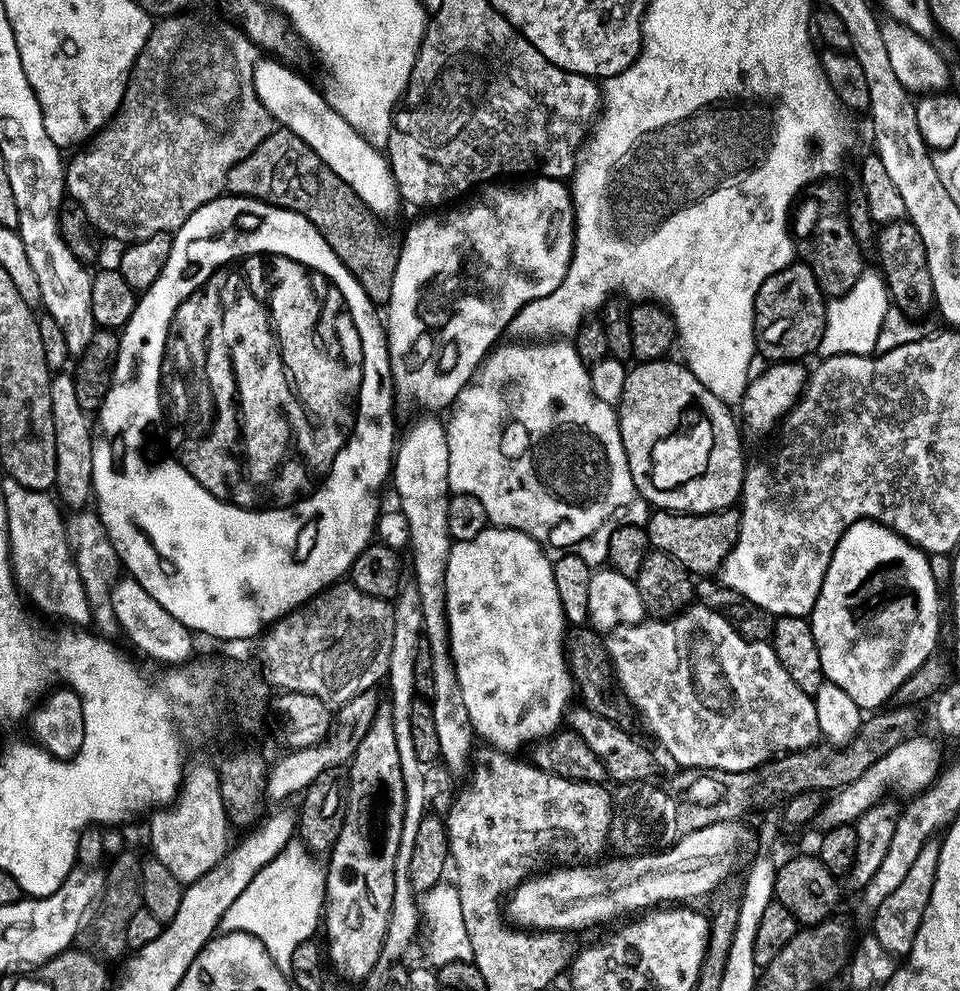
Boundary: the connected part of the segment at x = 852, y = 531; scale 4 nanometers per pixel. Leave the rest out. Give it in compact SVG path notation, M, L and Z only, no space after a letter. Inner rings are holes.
M859 520L851 524L842 534L842 538L830 558L830 566L822 578L822 590L818 590L818 598L812 607L810 617L812 633L814 634L814 642L818 646L818 658L822 662L825 681L846 690L846 694L850 694L850 698L854 698L854 702L862 710L883 709L893 699L899 687L919 670L929 656L937 651L936 638L940 634L940 594L942 592L935 584L928 559L929 557L922 549L905 540L903 536L898 535L893 528L878 524L874 520Z

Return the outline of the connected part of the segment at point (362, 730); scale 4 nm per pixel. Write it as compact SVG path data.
M375 691L363 692L354 698L350 698L335 709L334 719L329 727L327 736L314 748L298 748L285 751L284 757L268 769L268 775L264 781L264 791L267 799L288 800L291 796L299 797L322 774L330 768L344 766L351 761L358 742L366 736L366 730L370 728L370 722L374 718L378 701Z

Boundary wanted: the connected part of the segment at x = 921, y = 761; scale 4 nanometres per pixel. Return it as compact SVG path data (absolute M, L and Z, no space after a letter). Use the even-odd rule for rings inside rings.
M914 734L905 738L899 744L894 746L890 752L882 756L878 762L874 762L864 774L854 782L835 791L821 805L818 813L818 823L820 830L828 831L831 828L837 828L839 825L852 824L863 814L870 806L879 803L885 797L888 788L894 788L902 792L906 798L911 798L920 792L924 792L936 780L944 762L944 753L942 754L939 744L930 740L926 736Z

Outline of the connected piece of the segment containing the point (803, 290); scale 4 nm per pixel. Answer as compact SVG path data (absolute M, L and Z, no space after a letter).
M793 262L770 274L770 278L762 282L754 302L757 353L764 355L768 362L800 362L811 352L819 353L830 319L829 313L824 313L824 303L824 292L808 264Z

